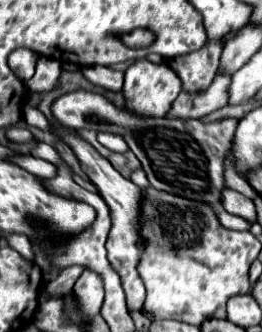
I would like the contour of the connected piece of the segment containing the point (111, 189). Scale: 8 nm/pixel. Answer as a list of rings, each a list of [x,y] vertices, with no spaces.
[[[25,105],[23,109],[23,121],[31,127],[37,127],[37,129],[43,129],[43,131],[49,131],[53,135],[59,135],[77,155],[79,163],[81,163],[81,169],[87,173],[87,177],[95,183],[99,195],[105,199],[105,203],[109,205],[109,211],[111,211],[111,231],[109,231],[109,239],[107,239],[107,259],[111,263],[111,267],[119,273],[121,277],[121,283],[123,283],[123,289],[125,289],[125,295],[127,295],[127,305],[129,309],[141,309],[143,305],[143,299],[145,299],[145,291],[143,291],[143,283],[137,275],[137,259],[139,259],[139,253],[141,253],[141,239],[137,237],[137,217],[139,217],[139,201],[141,201],[141,189],[131,181],[131,179],[125,179],[103,155],[99,155],[99,151],[89,143],[85,141],[83,137],[79,137],[77,129],[69,129],[69,127],[53,127],[49,123],[49,119],[37,109],[37,107],[31,107],[31,105]]]

